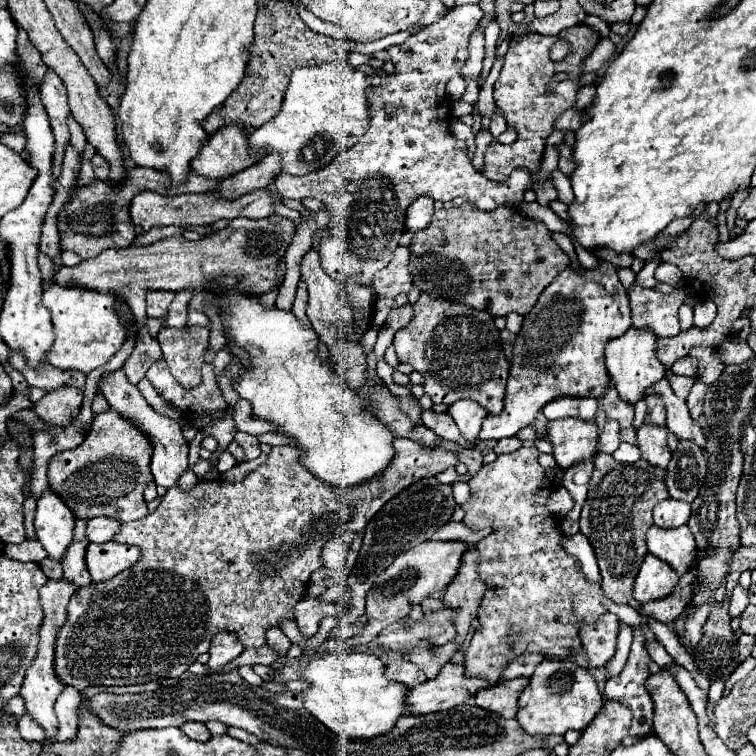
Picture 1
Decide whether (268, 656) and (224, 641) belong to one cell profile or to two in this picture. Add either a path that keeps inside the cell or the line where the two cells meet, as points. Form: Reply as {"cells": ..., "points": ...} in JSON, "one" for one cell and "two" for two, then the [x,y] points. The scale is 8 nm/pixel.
{"cells":"two","points":[[220,672],[222,667],[225,667],[231,660],[237,659],[237,656],[241,655],[244,647]]}

